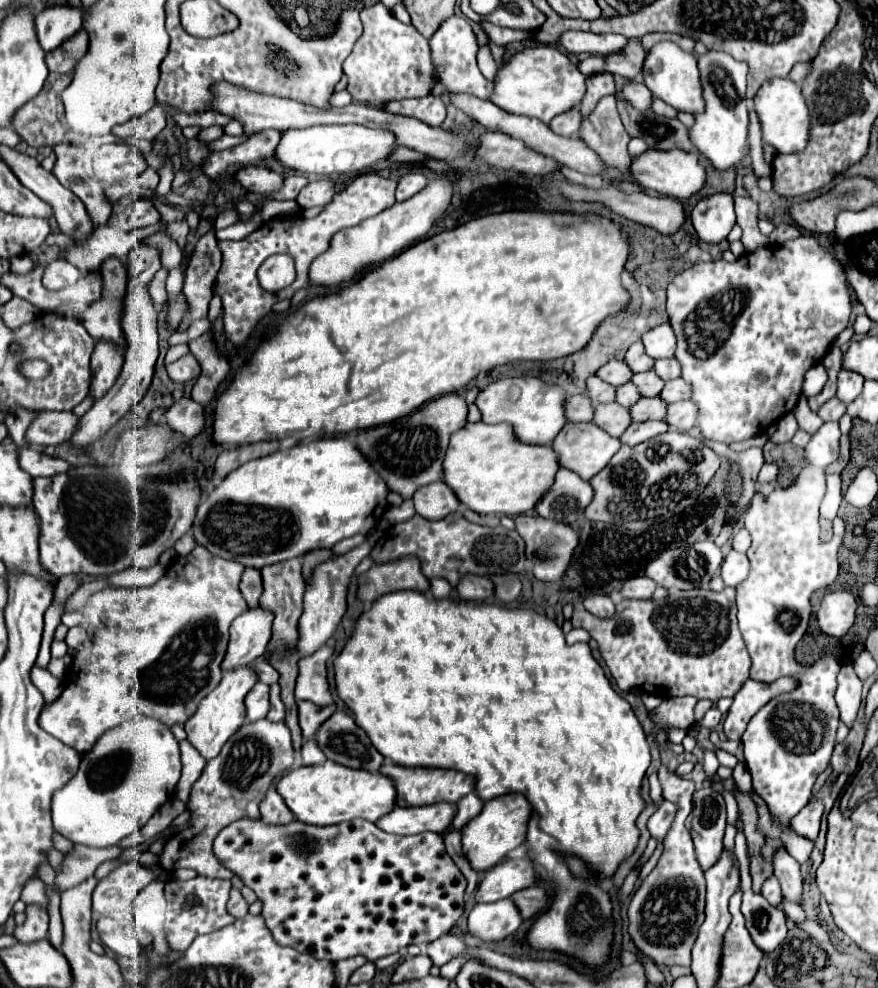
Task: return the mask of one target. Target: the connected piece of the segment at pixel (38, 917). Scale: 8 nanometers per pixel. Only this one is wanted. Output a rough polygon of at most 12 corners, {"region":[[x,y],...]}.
{"region":[[26,906],[26,922],[14,930],[22,944],[48,936],[48,914]]}

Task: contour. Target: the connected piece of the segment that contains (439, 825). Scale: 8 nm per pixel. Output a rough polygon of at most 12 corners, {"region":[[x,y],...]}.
{"region":[[456,804],[396,806],[376,822],[388,834],[444,834]]}

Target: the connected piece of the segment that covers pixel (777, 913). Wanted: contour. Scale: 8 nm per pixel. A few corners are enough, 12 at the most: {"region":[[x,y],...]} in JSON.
{"region":[[756,892],[744,894],[742,914],[764,954],[786,938],[786,914]]}

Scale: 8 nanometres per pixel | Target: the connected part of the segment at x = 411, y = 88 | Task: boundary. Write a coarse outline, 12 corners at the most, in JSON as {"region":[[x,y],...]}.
{"region":[[382,2],[344,62],[354,102],[428,96],[428,40]]}

